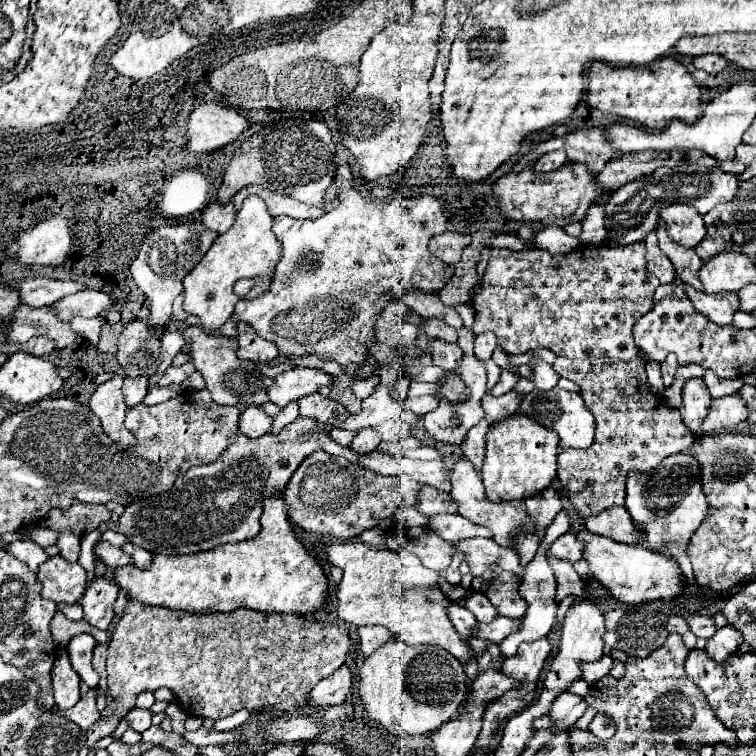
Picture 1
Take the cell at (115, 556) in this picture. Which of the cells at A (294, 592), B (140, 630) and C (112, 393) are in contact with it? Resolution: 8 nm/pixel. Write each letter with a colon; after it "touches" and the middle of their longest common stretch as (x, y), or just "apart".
A: touches (124, 566)
B: apart
C: apart

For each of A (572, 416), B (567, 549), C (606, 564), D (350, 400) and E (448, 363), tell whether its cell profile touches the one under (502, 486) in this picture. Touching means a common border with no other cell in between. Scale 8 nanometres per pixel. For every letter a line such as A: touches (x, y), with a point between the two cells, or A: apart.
A: touches (542, 425)
B: apart
C: apart
D: apart
E: apart

